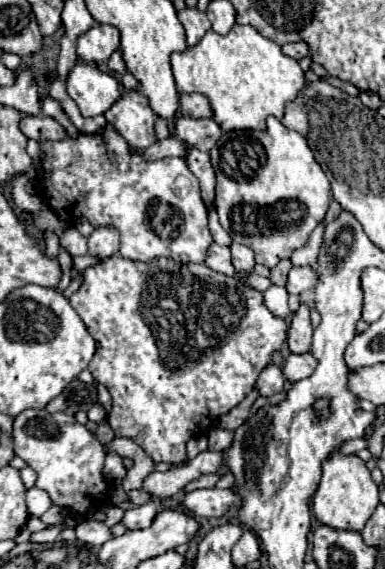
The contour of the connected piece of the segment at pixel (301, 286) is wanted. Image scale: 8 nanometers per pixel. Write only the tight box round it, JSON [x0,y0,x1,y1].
[286,267,316,293]

